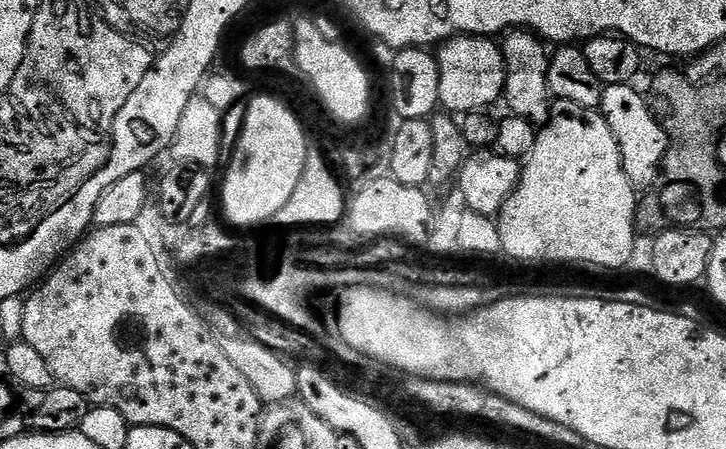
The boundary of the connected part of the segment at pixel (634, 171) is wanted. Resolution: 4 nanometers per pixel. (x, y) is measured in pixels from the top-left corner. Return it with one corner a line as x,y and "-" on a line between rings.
632,84
607,85
602,101
602,115
610,130
614,130
626,178
630,178
633,188
647,190
660,177
660,165
664,163
664,155
668,153
668,138
663,126
649,108
647,99
641,93
639,96
634,89

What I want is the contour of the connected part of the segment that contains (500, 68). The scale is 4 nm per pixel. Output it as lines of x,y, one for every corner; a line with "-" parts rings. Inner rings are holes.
453,35
438,48
440,103
449,113
467,114
488,110
504,94
504,53
495,39
487,36

